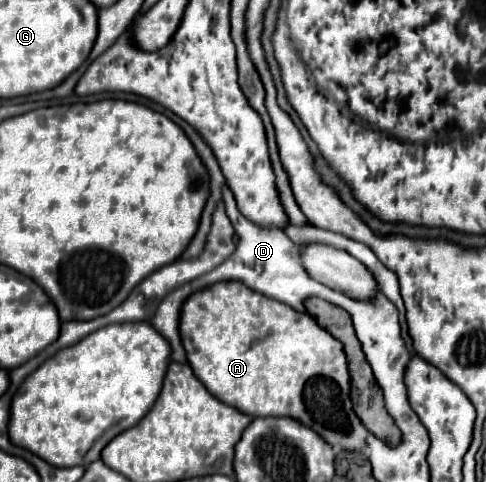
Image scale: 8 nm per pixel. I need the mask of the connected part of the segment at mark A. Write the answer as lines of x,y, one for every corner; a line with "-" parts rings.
219,282
217,286
211,286
211,288
205,288
193,296
187,298
187,302
183,304
183,310
181,310
181,324
179,324
179,330
181,330
181,340
183,340
183,346
187,350
187,360
193,368
193,372
197,374
197,378
201,378
201,382
205,384
205,388
221,402
225,402
227,406
233,406
237,410
241,410
243,414
249,414
251,418
267,418
267,416
273,416
273,418
279,418
279,416
285,416
285,418
293,418
293,420
299,420
303,426
309,426
311,430
315,430
327,444
331,444
333,448
339,448
339,450
351,450
351,452
357,452
357,450
363,450
367,446
367,436
369,436
369,430
365,430
365,426
361,424
361,420
357,420
357,414
353,410
353,400
351,400
351,376
349,376
349,368
347,368
347,358
345,358
345,352
343,352
343,346
341,342
337,342
329,332
325,332
321,326
317,326
315,318
309,316
309,314
303,314
303,312
297,312
293,308
289,308
287,304
283,302
275,302
271,298
265,298
263,294
259,292
253,292
249,290
247,286
243,286
241,282

